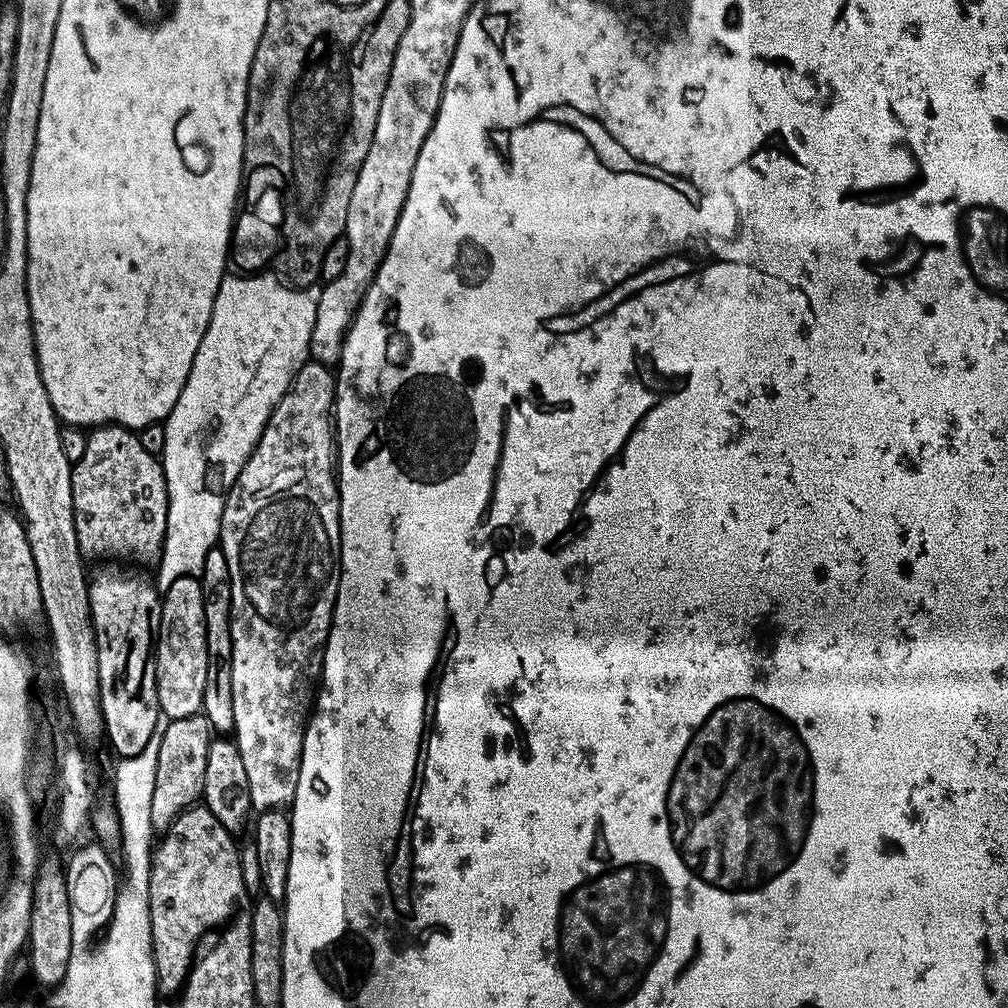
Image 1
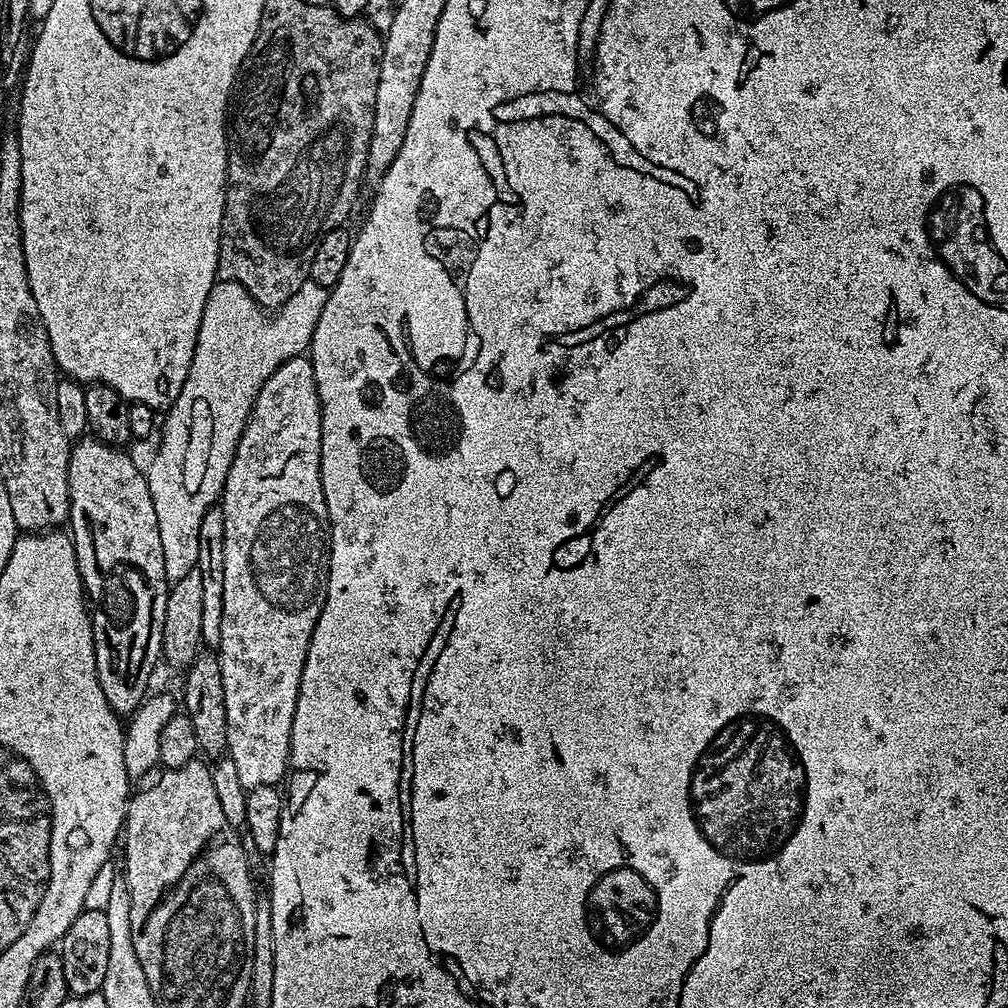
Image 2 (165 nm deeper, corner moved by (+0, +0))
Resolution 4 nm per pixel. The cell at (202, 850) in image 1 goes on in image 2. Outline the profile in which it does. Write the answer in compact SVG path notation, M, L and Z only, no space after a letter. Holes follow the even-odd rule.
M197 758L177 768L164 768L153 784L146 785L141 792L131 793L128 813L124 815L122 838L130 838L130 834L144 834L144 840L138 840L138 844L144 842L144 846L150 848L144 852L146 862L132 868L132 878L122 876L130 894L132 914L142 916L146 913L155 903L160 889L180 875L184 864L193 864L199 858L201 844L221 820L222 805L214 788L212 768L203 762L203 759Z

